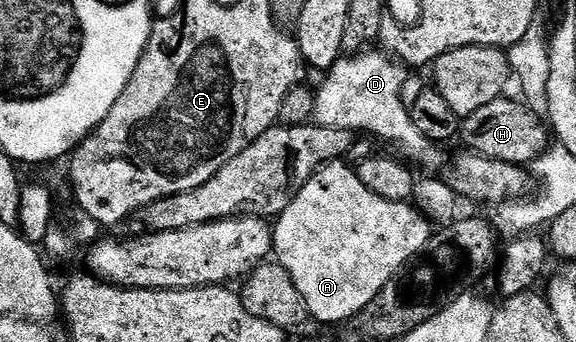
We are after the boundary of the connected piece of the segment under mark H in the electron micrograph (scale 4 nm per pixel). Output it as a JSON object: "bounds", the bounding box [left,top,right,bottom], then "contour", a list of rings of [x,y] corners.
{"bounds":[459,95,551,167],"contour":[[[509,95],[487,103],[475,115],[467,115],[459,125],[459,141],[471,153],[478,153],[487,159],[511,163],[522,167],[532,166],[533,162],[549,148],[551,133],[546,122],[536,117],[528,106],[520,100],[512,101]]]}

